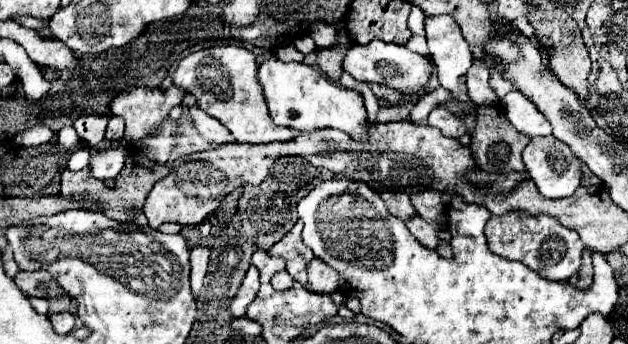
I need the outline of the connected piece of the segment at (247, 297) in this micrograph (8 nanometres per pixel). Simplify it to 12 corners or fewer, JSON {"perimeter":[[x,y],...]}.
{"perimeter":[[250,265],[230,303],[232,317],[244,317],[258,293],[258,269]]}

